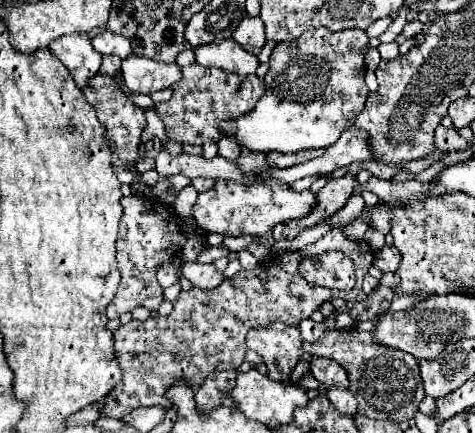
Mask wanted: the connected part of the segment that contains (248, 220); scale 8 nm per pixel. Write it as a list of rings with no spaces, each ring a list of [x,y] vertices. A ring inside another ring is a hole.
[[[242,149],[240,157],[234,161],[244,173],[257,175],[258,181],[244,185],[234,181],[216,181],[212,189],[198,195],[198,203],[194,205],[194,221],[208,233],[230,233],[232,237],[240,235],[266,235],[274,225],[286,223],[290,219],[302,219],[310,215],[316,207],[316,195],[310,189],[294,191],[288,183],[278,179],[260,179],[264,171],[270,171],[272,165],[266,161],[266,153],[252,153],[250,149]]]

